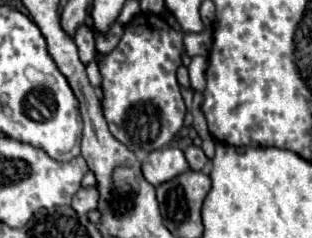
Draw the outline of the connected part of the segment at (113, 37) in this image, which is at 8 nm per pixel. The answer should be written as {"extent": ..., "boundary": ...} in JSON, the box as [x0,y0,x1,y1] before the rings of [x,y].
{"extent":[95,23,125,53],"boundary":[[[115,23],[115,25],[111,27],[111,31],[109,31],[109,33],[105,33],[105,35],[101,35],[101,37],[97,37],[97,41],[95,41],[97,51],[99,51],[99,53],[109,53],[111,49],[115,49],[115,45],[119,43],[119,37],[123,35],[123,29],[125,29],[125,25]]]}

